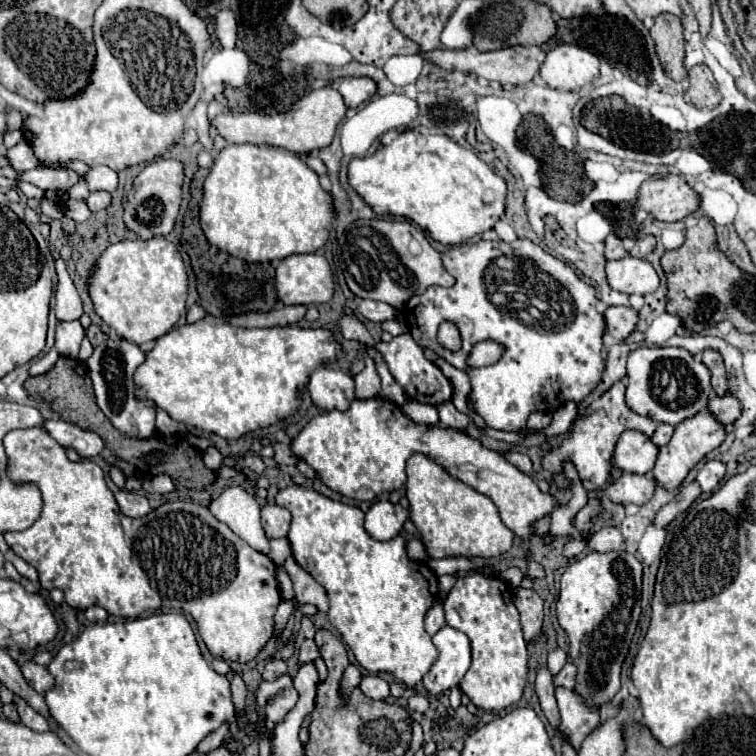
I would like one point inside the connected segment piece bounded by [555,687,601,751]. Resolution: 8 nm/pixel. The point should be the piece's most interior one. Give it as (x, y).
(577, 720)

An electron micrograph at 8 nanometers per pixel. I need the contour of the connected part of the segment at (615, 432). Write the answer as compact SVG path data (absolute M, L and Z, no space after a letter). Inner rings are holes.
M621 381L613 383L613 387L609 387L609 391L605 391L605 395L601 395L601 399L593 401L581 417L575 417L571 431L567 433L567 437L563 439L563 443L555 449L551 449L549 453L545 453L545 457L541 459L543 469L547 471L563 471L563 463L571 461L577 469L579 479L589 479L595 481L597 485L605 485L609 471L611 471L611 457L613 457L613 449L615 443L619 439L619 435L625 429L635 429L641 431L643 435L651 435L655 431L655 421L649 417L641 417L637 413L633 413L627 405L625 405L625 385Z

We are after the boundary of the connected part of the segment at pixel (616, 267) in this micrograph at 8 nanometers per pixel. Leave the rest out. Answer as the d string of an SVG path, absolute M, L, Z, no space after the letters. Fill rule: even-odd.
M629 255L619 261L607 261L605 275L613 291L627 295L647 295L659 287L659 277L651 263Z

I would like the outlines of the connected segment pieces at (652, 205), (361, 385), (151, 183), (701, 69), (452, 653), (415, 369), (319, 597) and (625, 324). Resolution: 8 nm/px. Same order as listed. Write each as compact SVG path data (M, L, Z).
M679 175L651 177L639 187L637 211L651 213L657 221L681 221L699 207L697 193Z
M363 353L363 359L365 359L365 369L359 375L355 375L355 397L373 399L373 397L379 397L381 379L377 375L373 359L367 353Z
M157 159L149 163L133 183L125 205L125 225L137 233L141 239L151 239L157 235L169 235L173 231L179 207L181 207L181 185L183 185L183 165L175 159Z
M695 65L689 69L687 95L695 107L715 107L721 101L721 95L713 83L713 73L707 65Z
M449 625L441 627L433 635L433 643L439 649L439 657L423 677L423 687L431 695L439 695L451 687L457 687L471 665L469 637Z
M403 333L399 337L393 337L391 343L383 343L379 341L375 345L375 349L381 353L383 361L389 367L389 373L393 375L393 379L405 387L405 393L409 399L415 399L419 403L427 403L427 405L441 405L451 401L453 397L453 387L449 383L449 379L439 371L439 367L435 367L431 361L425 359L423 349L413 341L413 337L409 333Z
M289 557L289 559L283 563L283 569L289 573L289 577L291 577L291 581L293 581L295 599L297 599L299 605L311 603L311 605L315 605L315 607L317 607L319 611L323 611L323 613L329 609L329 601L327 601L325 589L323 589L307 571L303 571L293 557Z
M607 307L603 317L605 317L605 331L617 341L623 341L627 335L631 335L639 321L637 311L631 307Z

